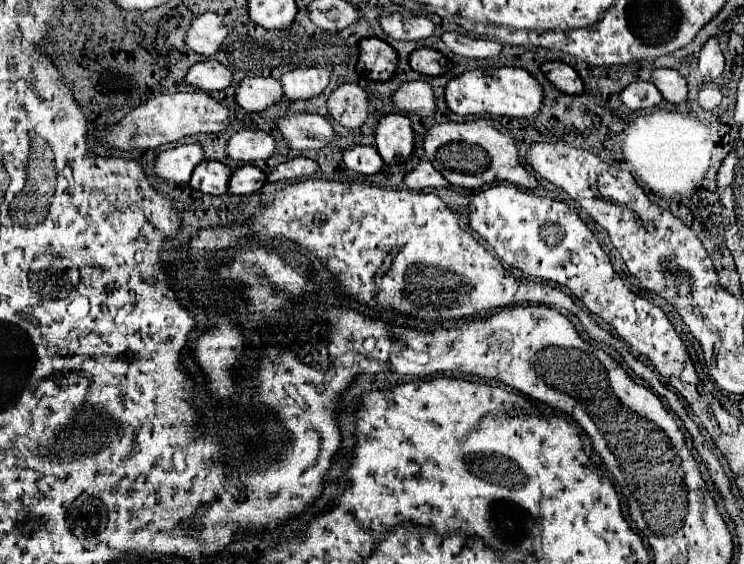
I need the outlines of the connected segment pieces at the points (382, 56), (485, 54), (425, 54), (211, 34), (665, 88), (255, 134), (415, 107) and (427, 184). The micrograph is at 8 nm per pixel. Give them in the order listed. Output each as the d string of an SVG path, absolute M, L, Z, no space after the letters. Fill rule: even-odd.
M366 38L360 50L360 68L368 80L390 80L398 72L398 54L384 40Z
M444 32L442 40L454 54L466 56L466 58L494 58L494 56L500 56L500 52L502 52L500 42L470 38L470 36L462 36L458 32Z
M418 48L410 54L412 70L426 74L426 76L440 76L448 72L448 60L444 54L432 48Z
M204 12L192 22L192 26L186 34L186 44L194 52L204 54L206 58L212 58L220 50L222 42L228 38L230 30L232 28L228 24L224 24L224 20L218 14Z
M668 68L654 70L652 82L662 92L662 96L672 104L680 104L688 98L688 84L684 76L676 70L668 70Z
M240 130L228 140L226 150L232 160L242 160L242 162L268 160L270 156L274 156L276 142L268 132Z
M422 80L402 84L400 90L394 94L394 104L400 110L408 110L422 118L432 118L438 114L434 90L428 82L422 82Z
M422 162L418 164L410 174L406 174L404 184L410 190L424 190L424 188L448 188L450 182L430 164Z

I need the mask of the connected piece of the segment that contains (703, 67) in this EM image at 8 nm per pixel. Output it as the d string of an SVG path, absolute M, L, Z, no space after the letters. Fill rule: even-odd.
M710 38L702 46L698 68L706 80L716 80L724 72L724 56L722 56L722 50L720 50L716 38Z

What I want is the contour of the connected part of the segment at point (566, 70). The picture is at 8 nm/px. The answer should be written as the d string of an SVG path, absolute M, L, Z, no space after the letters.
M548 62L542 66L542 72L564 94L576 94L578 96L584 92L584 82L580 80L578 72L564 62Z

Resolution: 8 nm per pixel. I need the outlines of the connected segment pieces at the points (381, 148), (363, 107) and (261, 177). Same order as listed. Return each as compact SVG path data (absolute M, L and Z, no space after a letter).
M388 114L376 128L376 150L386 164L404 164L414 154L414 128L410 118Z
M358 84L338 86L328 98L328 108L334 120L338 120L344 128L358 128L370 116L368 94Z
M242 166L234 170L230 192L232 194L252 194L266 184L266 174L256 166Z

